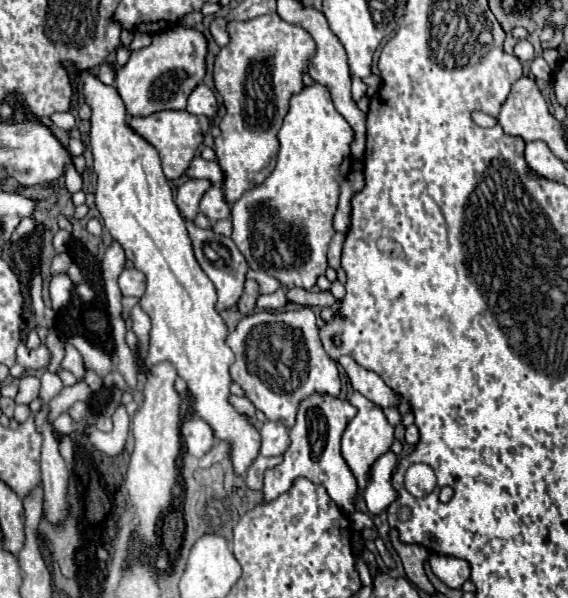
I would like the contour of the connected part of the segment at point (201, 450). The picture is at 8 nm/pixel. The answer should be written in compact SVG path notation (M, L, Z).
M192 418L182 424L182 440L184 440L188 454L202 458L214 446L216 436L206 420Z

